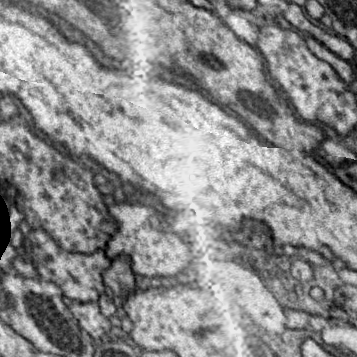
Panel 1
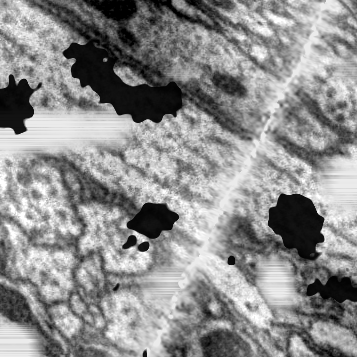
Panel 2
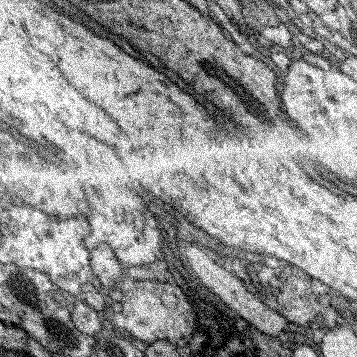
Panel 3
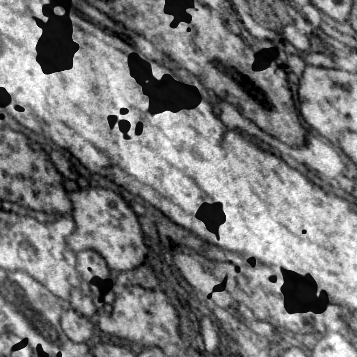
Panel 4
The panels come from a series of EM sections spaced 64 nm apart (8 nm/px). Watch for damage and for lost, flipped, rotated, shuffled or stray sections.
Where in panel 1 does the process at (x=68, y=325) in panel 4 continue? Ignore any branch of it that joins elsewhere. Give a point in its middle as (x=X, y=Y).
(x=89, y=318)

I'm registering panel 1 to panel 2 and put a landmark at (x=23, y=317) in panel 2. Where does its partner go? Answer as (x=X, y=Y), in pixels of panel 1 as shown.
(x=51, y=321)

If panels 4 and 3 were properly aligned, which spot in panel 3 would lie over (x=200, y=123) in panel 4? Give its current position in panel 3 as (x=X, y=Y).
(x=189, y=127)

